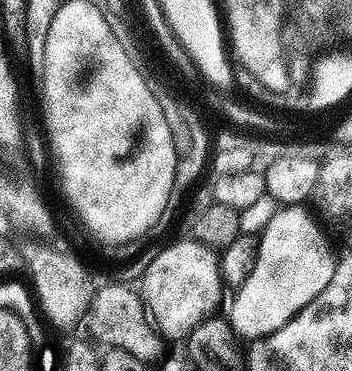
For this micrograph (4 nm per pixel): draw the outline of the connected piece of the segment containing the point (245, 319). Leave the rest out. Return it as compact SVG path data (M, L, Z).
M302 204L282 206L276 216L268 220L257 239L255 266L233 295L234 303L228 313L230 326L239 339L267 338L284 328L305 306L312 304L324 288L328 288L336 265L336 254L330 251L327 231L306 208Z

